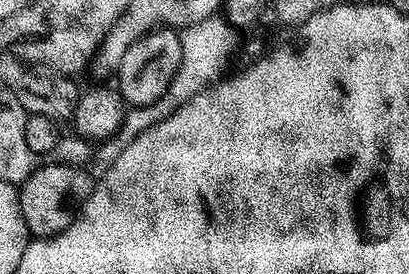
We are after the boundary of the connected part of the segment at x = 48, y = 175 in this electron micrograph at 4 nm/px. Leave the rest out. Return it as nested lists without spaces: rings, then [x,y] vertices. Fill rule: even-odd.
[[[42,163],[18,189],[20,211],[28,227],[31,238],[45,239],[55,237],[64,227],[74,222],[78,210],[88,199],[92,188],[92,177],[85,168],[76,165]]]

